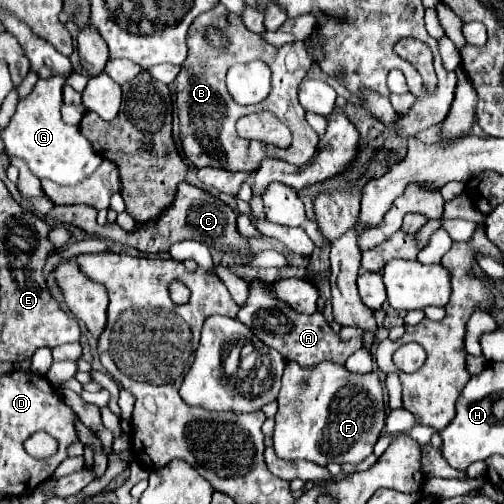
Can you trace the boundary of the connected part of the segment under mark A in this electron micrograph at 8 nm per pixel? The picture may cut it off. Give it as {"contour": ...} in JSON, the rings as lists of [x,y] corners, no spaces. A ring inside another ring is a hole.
{"contour":[[[251,280],[249,284],[249,298],[245,300],[243,308],[239,308],[237,320],[243,322],[251,332],[269,348],[275,348],[285,360],[295,360],[299,366],[315,366],[323,360],[335,360],[337,364],[343,364],[355,350],[361,348],[361,338],[341,340],[337,332],[329,326],[325,316],[321,312],[315,312],[311,316],[301,314],[293,310],[287,302],[279,300],[271,292],[271,284],[265,280]]]}

